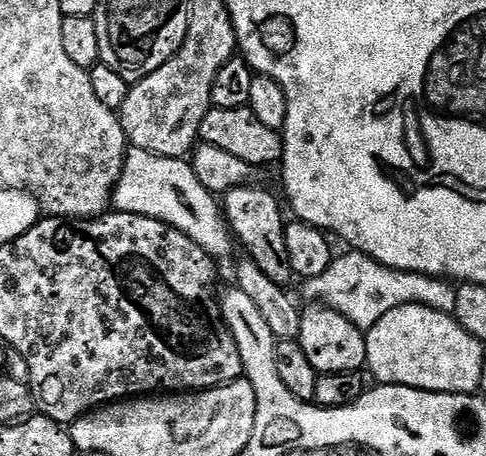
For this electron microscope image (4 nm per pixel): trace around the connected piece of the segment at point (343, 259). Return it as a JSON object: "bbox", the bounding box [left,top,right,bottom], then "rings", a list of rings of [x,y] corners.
{"bbox":[302,250,457,330],"rings":[[[347,250],[344,256],[336,255],[331,261],[329,270],[325,270],[325,274],[306,281],[302,287],[311,302],[322,302],[328,307],[335,308],[358,328],[364,330],[381,322],[381,318],[385,318],[389,310],[397,310],[397,306],[420,304],[449,313],[454,313],[457,306],[454,283],[437,276],[393,270],[369,258],[365,253],[354,250]]]}

